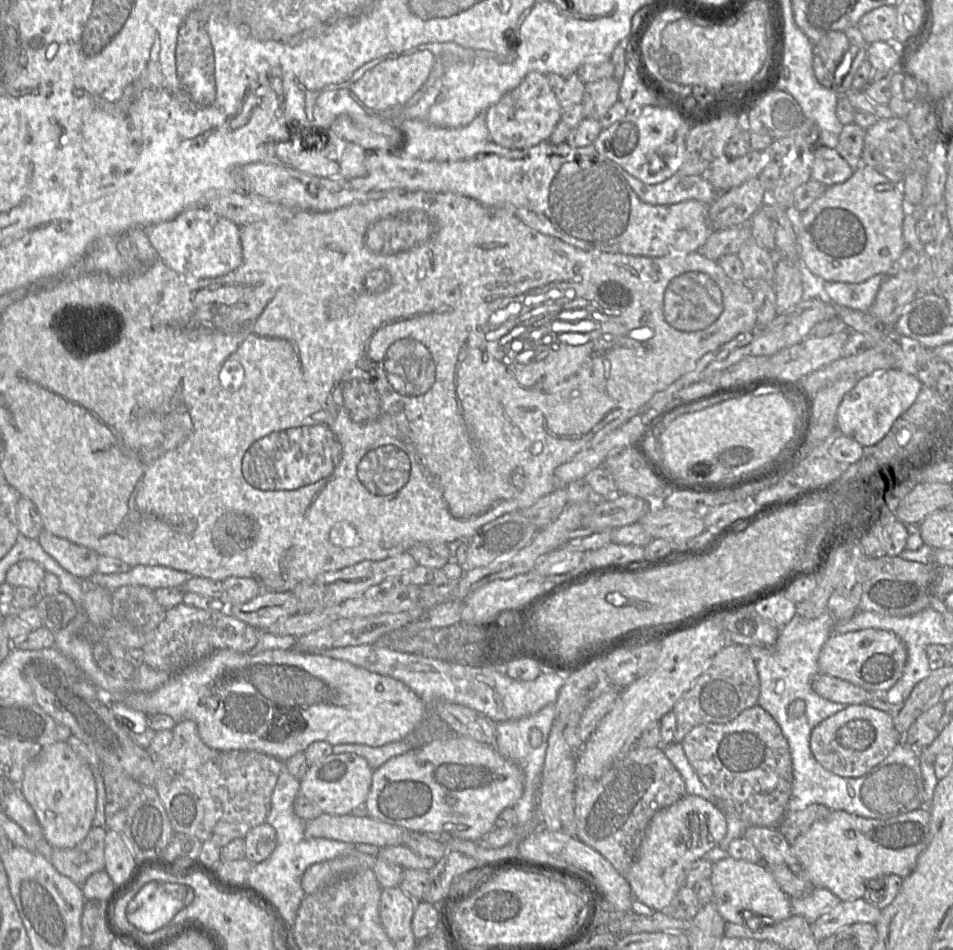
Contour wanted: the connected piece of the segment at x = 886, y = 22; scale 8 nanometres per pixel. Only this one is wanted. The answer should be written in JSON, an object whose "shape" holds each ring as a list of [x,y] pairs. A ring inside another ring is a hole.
{"shape":[[[884,5],[864,14],[859,20],[859,28],[867,44],[888,41],[895,37],[897,16],[895,6]]]}

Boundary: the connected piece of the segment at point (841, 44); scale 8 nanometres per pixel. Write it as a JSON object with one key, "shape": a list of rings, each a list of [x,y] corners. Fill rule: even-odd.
{"shape":[[[834,30],[827,33],[818,43],[814,43],[813,69],[818,81],[826,88],[833,88],[834,73],[850,43],[844,31]]]}

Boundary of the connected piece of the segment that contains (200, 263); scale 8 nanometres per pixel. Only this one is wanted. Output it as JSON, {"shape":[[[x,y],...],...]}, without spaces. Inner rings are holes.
{"shape":[[[205,207],[189,208],[174,219],[141,228],[161,260],[175,272],[195,278],[223,276],[242,263],[240,227]]]}

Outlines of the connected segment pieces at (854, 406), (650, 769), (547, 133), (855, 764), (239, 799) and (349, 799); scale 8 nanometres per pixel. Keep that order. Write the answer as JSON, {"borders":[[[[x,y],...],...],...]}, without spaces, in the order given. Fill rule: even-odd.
{"borders":[[[[897,368],[878,369],[861,378],[843,397],[836,413],[836,432],[855,439],[863,447],[878,443],[891,429],[896,419],[916,400],[922,382]]],[[[635,744],[613,759],[600,778],[577,779],[575,838],[599,852],[626,878],[654,814],[686,794],[681,774],[660,746],[643,748]]],[[[533,71],[517,87],[487,108],[486,126],[496,144],[509,149],[528,149],[549,140],[561,120],[562,110],[546,75]]],[[[867,704],[848,705],[818,724],[810,735],[810,749],[824,769],[841,777],[857,778],[882,762],[903,741],[890,714]]],[[[193,720],[176,723],[172,732],[170,745],[153,755],[153,763],[156,770],[155,788],[174,833],[184,833],[201,842],[211,841],[223,848],[234,839],[244,839],[251,829],[266,823],[271,795],[284,762],[258,751],[214,750],[202,741]]],[[[354,753],[331,754],[308,766],[300,782],[299,793],[314,802],[323,813],[348,815],[365,803],[372,782],[373,769],[366,759]]]]}

